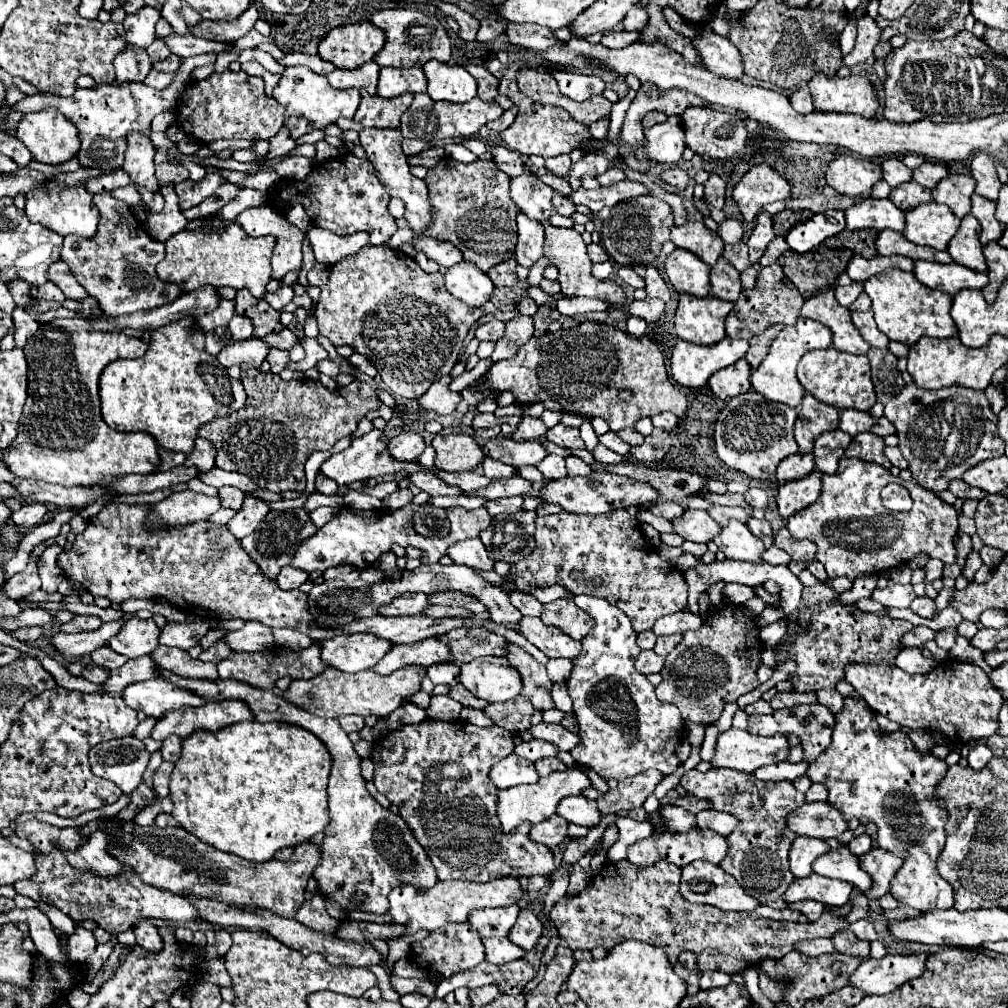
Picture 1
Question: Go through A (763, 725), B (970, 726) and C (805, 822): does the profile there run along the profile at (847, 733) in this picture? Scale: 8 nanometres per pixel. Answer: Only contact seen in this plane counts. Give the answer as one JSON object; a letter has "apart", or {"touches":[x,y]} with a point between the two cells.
{"A":{"touches":[830,740]},"B":{"touches":[867,703]},"C":{"touches":[838,810]}}

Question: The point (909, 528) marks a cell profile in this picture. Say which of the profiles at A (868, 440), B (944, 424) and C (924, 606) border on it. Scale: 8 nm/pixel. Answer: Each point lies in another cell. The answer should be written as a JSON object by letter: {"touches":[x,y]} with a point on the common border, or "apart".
{"A":{"touches":[867,461]},"B":{"touches":[923,486]},"C":"apart"}

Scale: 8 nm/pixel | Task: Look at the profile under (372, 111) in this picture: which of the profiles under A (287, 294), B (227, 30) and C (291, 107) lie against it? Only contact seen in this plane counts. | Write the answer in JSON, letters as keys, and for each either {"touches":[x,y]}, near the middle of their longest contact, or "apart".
{"A":"apart","B":"apart","C":{"touches":[358,104]}}

